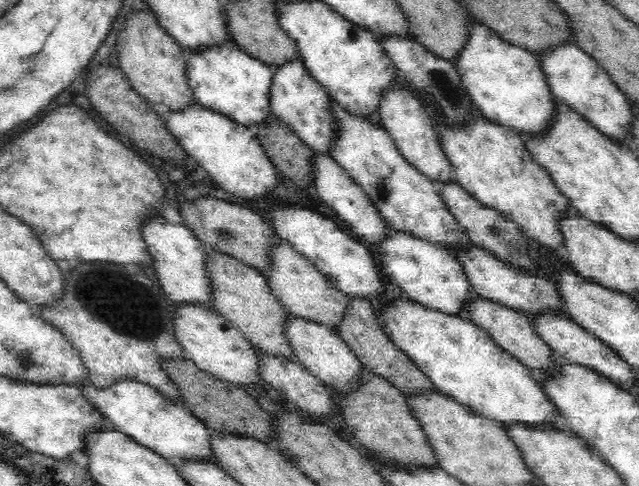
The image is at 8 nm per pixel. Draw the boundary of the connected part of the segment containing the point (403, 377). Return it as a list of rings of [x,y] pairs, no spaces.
[[[364,298],[349,299],[348,310],[341,318],[336,333],[352,349],[363,368],[376,376],[386,378],[405,397],[409,394],[424,394],[435,389],[432,381],[420,371],[411,358],[405,352],[401,352],[391,340],[388,340],[383,325],[379,323],[379,318],[369,300]]]

